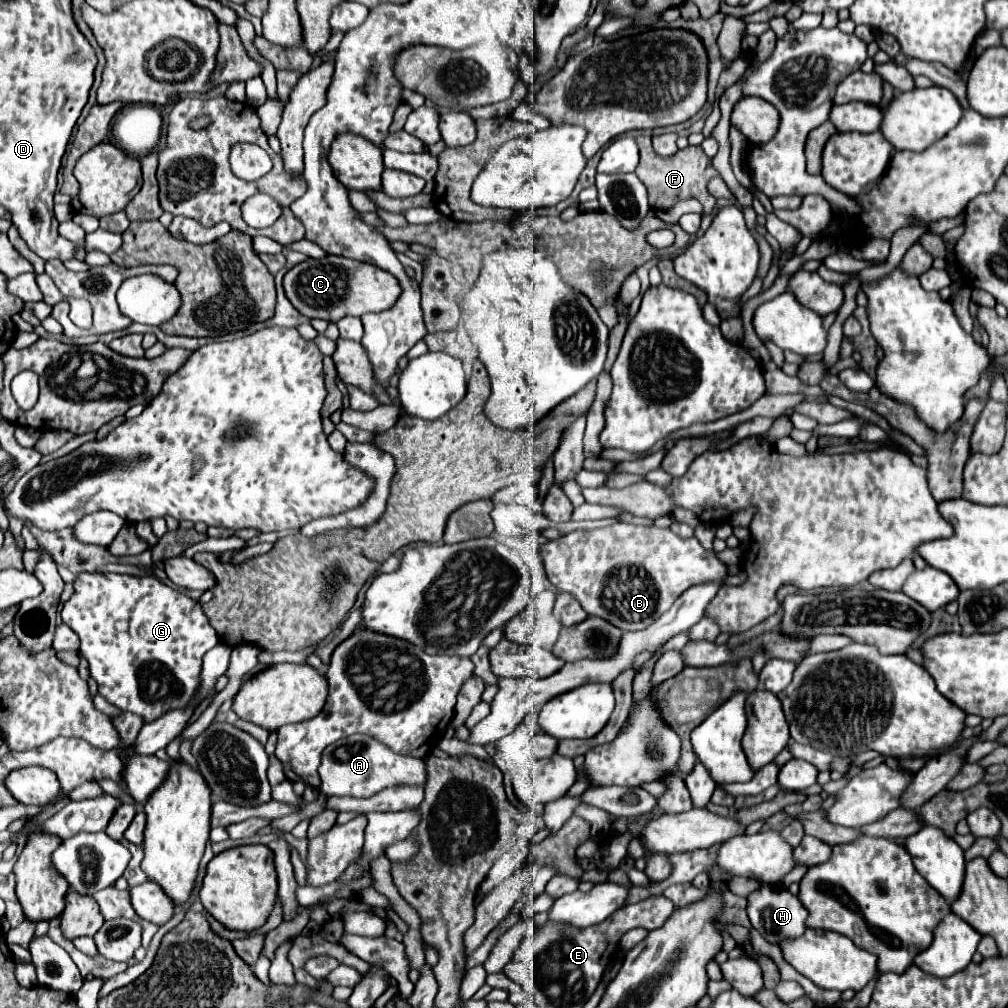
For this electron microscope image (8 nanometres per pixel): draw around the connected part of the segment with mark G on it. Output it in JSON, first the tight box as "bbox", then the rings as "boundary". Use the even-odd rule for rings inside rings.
{"bbox":[60,571,220,723],"boundary":[[[82,571],[74,581],[74,595],[62,603],[60,617],[80,637],[80,653],[90,663],[90,675],[96,679],[100,695],[122,711],[142,715],[146,723],[170,709],[184,707],[192,699],[200,683],[202,657],[220,641],[198,601],[147,575],[138,578]]]}

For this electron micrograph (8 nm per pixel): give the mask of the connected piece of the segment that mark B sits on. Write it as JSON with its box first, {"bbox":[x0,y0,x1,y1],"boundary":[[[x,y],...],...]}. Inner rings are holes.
{"bbox":[540,523,726,631],"boundary":[[[616,523],[594,531],[572,531],[544,543],[540,557],[558,591],[572,593],[588,615],[604,617],[624,631],[652,625],[688,587],[726,577],[726,565],[706,551],[696,537],[682,539],[656,525]]]}

